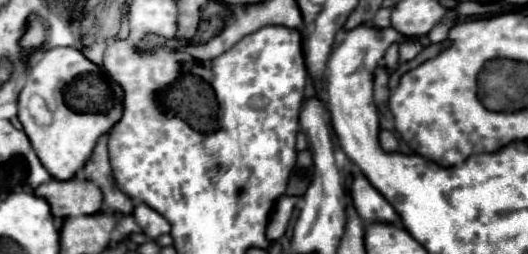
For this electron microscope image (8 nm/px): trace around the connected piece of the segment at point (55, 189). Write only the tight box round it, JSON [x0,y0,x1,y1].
[34,181,102,217]

